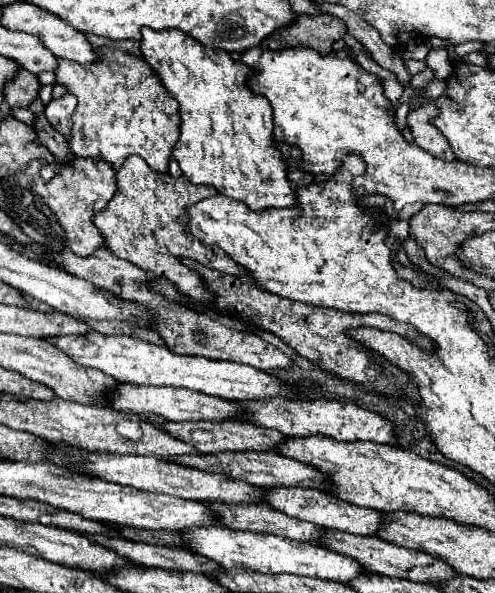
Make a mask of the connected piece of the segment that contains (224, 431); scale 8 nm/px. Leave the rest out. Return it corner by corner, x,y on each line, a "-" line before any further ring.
165,421
159,425
159,429
163,429
165,433
169,433
171,437
193,445
199,453
219,453
219,451
271,451
275,445
279,445
285,435
281,435
279,431
271,431
265,427
257,427
253,423
247,421
221,421
221,423
213,423
213,421

